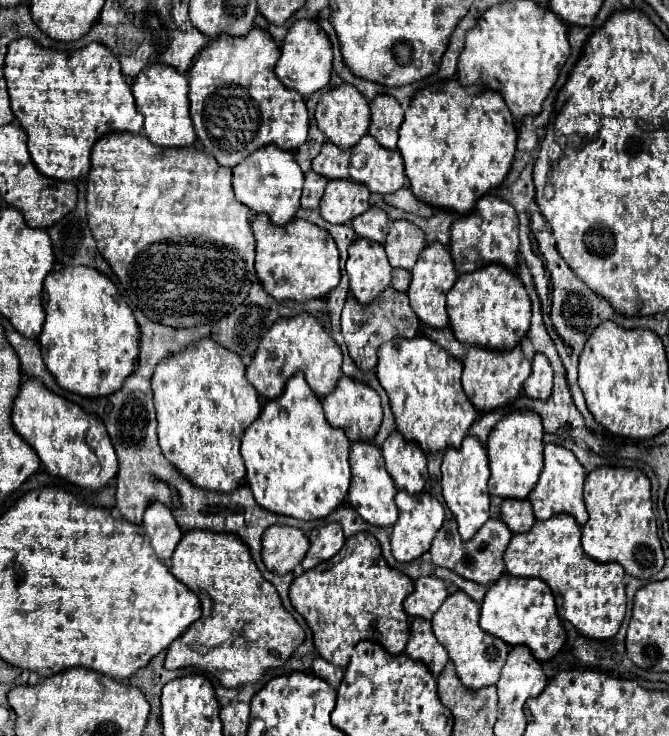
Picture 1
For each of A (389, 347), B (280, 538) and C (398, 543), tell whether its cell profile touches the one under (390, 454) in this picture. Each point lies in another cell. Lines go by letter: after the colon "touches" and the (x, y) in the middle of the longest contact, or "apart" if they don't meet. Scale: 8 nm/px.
A: touches (412, 440)
B: apart
C: touches (409, 492)

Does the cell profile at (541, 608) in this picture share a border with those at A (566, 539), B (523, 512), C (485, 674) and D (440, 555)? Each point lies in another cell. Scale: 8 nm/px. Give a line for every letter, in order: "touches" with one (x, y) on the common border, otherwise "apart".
A: touches (546, 584)
B: apart
C: touches (490, 633)
D: touches (496, 579)

